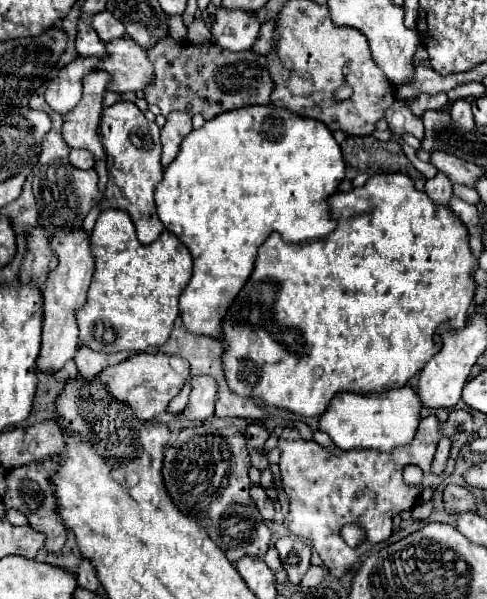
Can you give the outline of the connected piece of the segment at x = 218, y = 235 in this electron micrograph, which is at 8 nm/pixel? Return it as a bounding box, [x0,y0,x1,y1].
[156,105,344,339]

